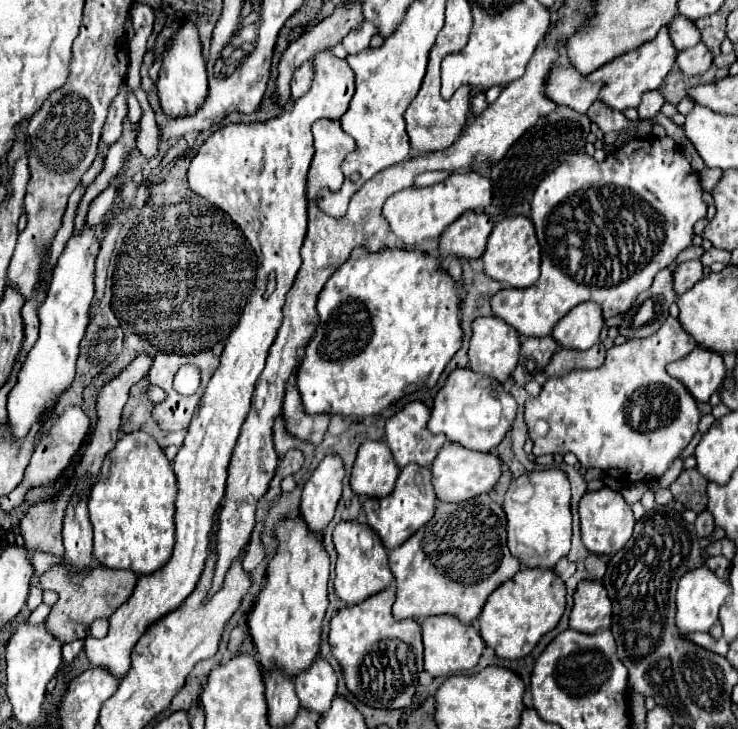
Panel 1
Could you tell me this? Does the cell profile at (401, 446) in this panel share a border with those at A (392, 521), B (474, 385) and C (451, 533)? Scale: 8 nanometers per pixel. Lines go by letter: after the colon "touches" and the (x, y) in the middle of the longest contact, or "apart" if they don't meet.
A: touches (415, 463)
B: touches (430, 431)
C: apart

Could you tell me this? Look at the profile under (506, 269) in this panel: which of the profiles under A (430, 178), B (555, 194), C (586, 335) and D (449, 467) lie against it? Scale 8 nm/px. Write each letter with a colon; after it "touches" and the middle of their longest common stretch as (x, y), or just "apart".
A: apart
B: touches (540, 259)
C: apart
D: apart

